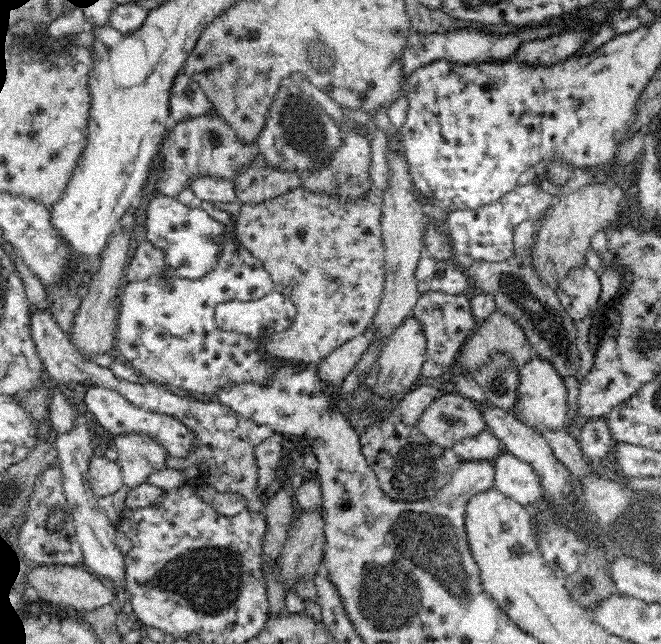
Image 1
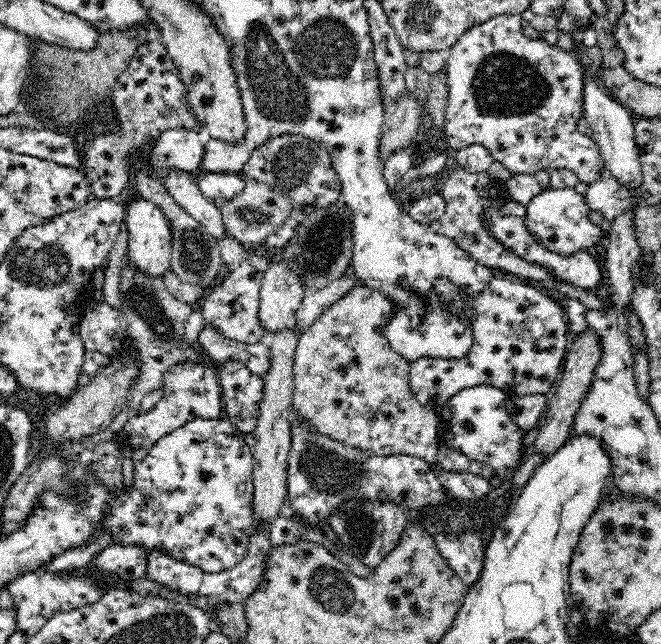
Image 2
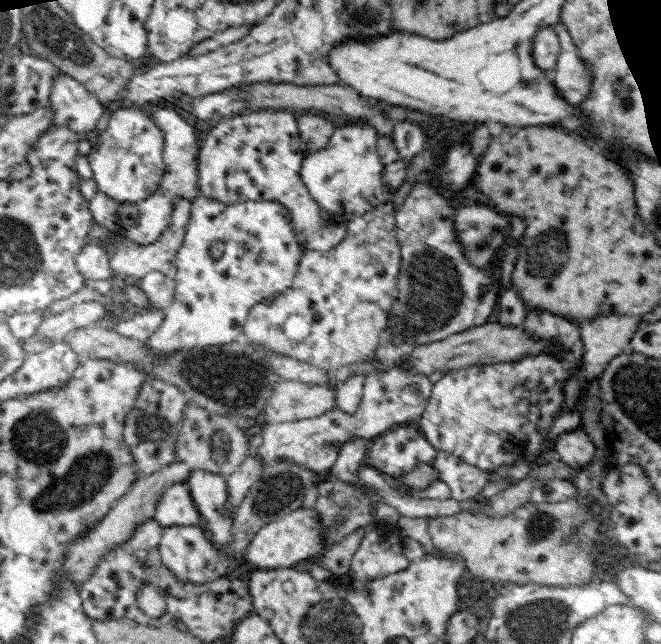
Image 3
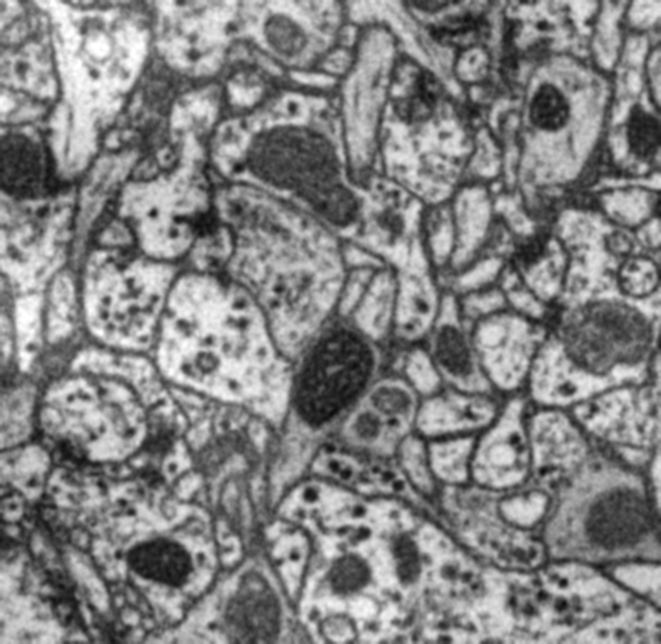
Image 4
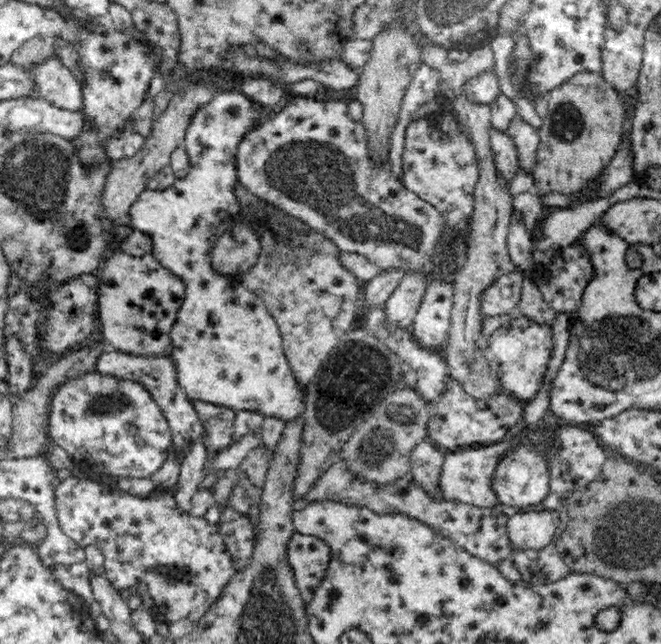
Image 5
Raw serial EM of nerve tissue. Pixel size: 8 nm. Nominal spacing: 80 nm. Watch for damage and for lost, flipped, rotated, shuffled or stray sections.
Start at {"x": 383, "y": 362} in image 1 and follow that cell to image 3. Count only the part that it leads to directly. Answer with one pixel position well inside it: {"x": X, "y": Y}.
{"x": 291, "y": 402}

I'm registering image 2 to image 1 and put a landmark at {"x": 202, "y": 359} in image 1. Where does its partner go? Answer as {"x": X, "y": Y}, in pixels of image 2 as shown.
{"x": 485, "y": 304}

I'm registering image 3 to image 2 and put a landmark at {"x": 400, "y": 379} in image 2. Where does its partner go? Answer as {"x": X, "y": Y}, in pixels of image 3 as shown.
{"x": 325, "y": 259}

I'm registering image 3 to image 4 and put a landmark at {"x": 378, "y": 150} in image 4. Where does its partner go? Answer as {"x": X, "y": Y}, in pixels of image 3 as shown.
{"x": 459, "y": 368}

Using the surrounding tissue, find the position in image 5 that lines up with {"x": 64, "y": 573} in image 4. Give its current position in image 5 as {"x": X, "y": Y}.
{"x": 78, "y": 583}

